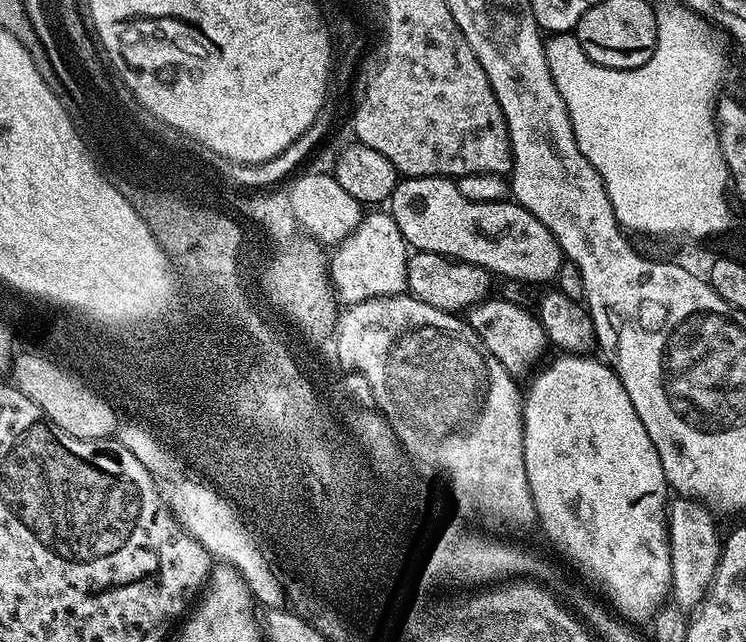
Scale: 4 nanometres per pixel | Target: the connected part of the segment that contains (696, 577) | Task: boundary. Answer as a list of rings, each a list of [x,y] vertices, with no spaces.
[[[676,498],[668,509],[668,541],[672,563],[670,600],[681,613],[688,614],[700,607],[708,587],[720,569],[721,537],[716,537],[713,513],[695,500]]]

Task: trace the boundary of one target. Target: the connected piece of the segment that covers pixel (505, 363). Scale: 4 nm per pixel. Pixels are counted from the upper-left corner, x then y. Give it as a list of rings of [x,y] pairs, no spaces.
[[[489,298],[475,308],[467,309],[466,319],[482,338],[486,350],[502,362],[502,366],[513,378],[521,378],[544,356],[544,348],[549,347],[544,327],[540,324],[540,317],[535,311],[523,308],[521,305],[511,304],[503,298]]]

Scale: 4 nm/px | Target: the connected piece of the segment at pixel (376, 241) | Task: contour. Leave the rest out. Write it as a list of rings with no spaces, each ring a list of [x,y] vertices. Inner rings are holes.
[[[372,210],[359,227],[330,256],[333,285],[345,301],[370,300],[375,296],[398,296],[408,287],[410,247],[399,232],[395,220],[384,210]]]

